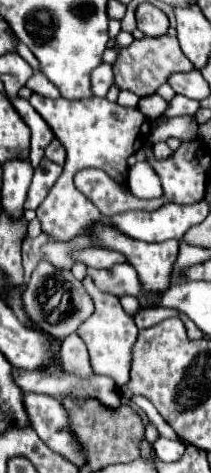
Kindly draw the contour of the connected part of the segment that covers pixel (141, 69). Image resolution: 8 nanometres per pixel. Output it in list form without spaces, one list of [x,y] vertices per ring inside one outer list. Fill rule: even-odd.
[[[145,36],[143,40],[135,40],[131,46],[123,48],[119,60],[113,64],[113,70],[115,70],[115,84],[119,84],[121,90],[131,90],[137,96],[149,96],[155,94],[155,90],[169,78],[171,72],[191,72],[193,64],[185,60],[185,54],[181,52],[177,38]]]

